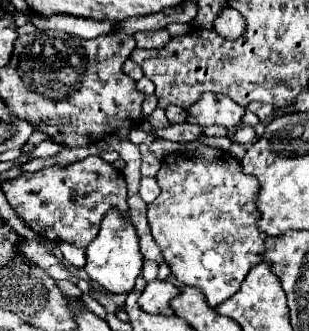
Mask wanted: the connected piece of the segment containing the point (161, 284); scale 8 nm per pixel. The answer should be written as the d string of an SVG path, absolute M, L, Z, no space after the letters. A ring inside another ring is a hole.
M151 281L147 283L143 295L139 297L139 307L145 313L153 315L173 315L169 301L179 293L179 289L169 281Z

